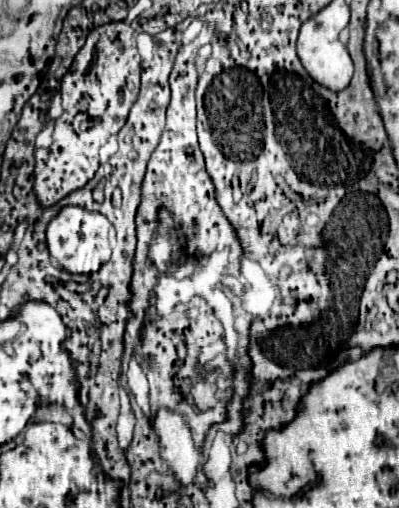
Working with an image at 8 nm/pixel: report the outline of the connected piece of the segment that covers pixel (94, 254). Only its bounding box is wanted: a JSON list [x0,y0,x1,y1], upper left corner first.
[47,206,109,274]

